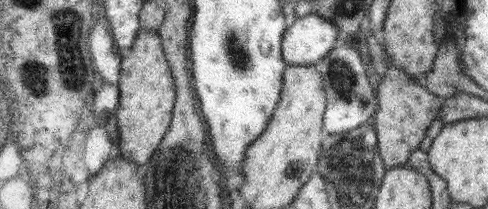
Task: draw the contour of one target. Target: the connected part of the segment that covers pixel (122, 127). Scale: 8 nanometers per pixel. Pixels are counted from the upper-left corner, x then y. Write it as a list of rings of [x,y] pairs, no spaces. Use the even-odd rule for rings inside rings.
[[[140,28],[137,38],[128,52],[122,54],[120,78],[118,81],[120,91],[120,106],[117,108],[117,125],[120,131],[120,157],[139,165],[147,165],[153,151],[159,147],[171,123],[173,108],[176,100],[175,80],[161,45],[161,38],[156,31],[147,31]]]

